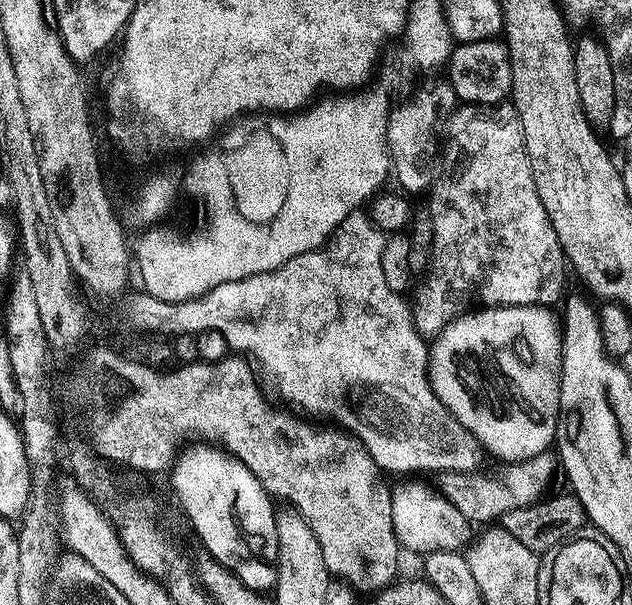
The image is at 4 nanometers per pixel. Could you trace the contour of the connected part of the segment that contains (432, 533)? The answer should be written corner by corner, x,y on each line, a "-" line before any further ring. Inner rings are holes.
408,483
404,487
395,486
392,491
392,525
399,544
410,551
460,551
465,552
475,538
471,520
466,519
450,503
440,501
438,493
433,488
426,488
420,483

